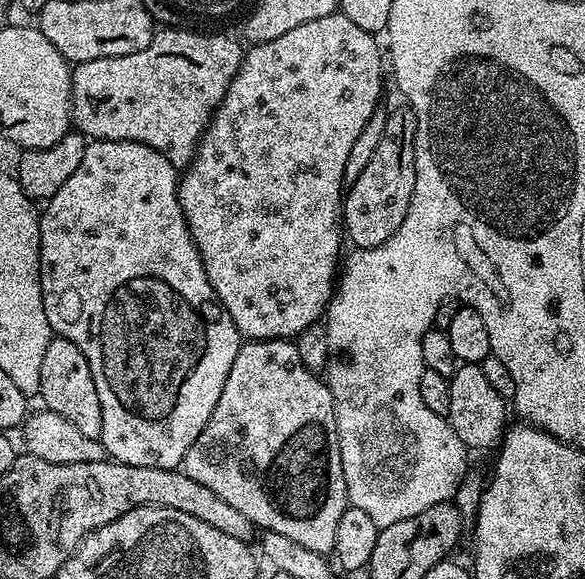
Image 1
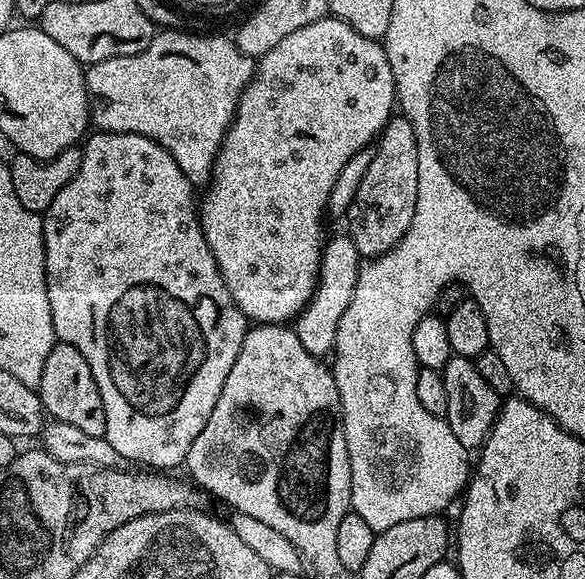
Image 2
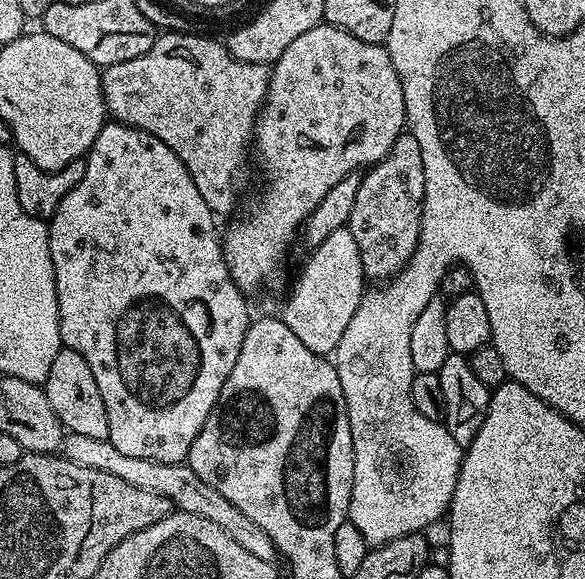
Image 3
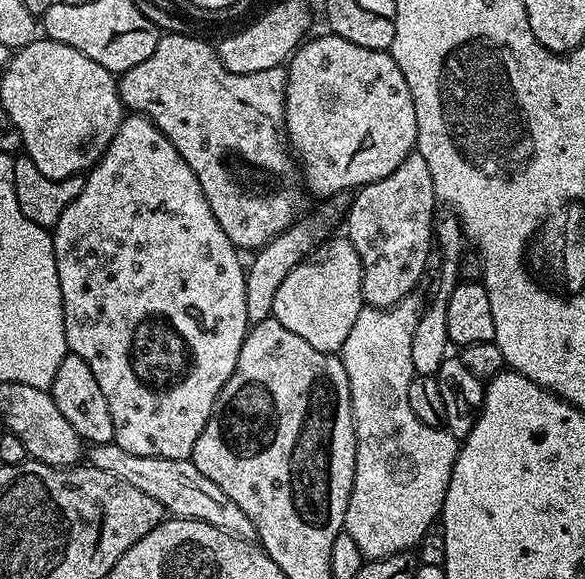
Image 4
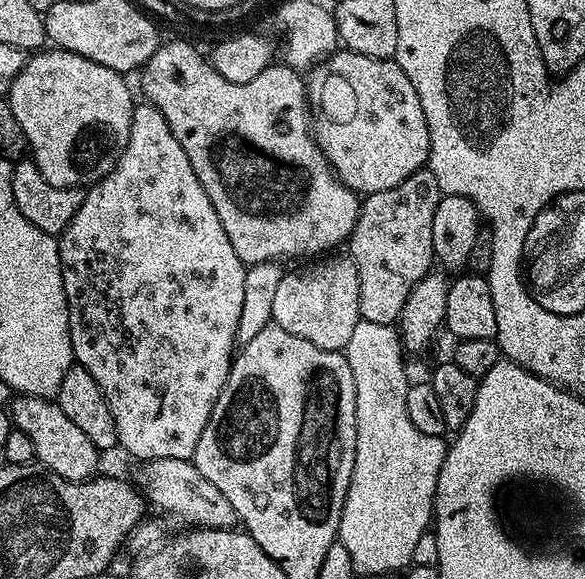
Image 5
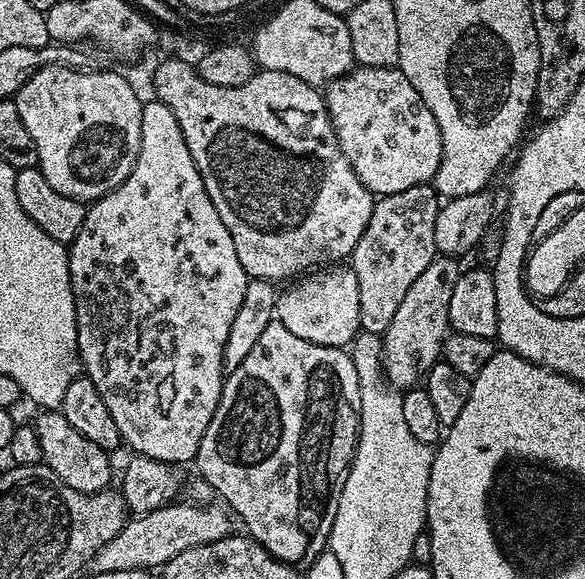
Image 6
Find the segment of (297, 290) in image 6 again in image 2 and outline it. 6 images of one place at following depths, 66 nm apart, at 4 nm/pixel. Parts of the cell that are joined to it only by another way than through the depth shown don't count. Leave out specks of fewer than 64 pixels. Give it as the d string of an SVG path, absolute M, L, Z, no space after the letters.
M347 234L332 237L321 249L319 278L315 294L294 322L298 340L311 356L323 357L335 347L338 322L354 298L354 286L358 280L362 257Z

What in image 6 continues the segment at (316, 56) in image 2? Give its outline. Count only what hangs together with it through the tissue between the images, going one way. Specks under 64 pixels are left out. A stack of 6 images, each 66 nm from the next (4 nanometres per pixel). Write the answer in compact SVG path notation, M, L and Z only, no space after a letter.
M353 67L347 76L340 76L327 85L326 91L323 93L323 98L324 105L328 107L328 116L332 119L332 125L336 131L336 137L340 143L342 154L346 154L346 158L350 162L354 174L358 174L360 181L372 191L373 197L379 198L381 196L389 196L390 194L398 194L398 190L410 190L410 186L418 186L419 184L427 184L435 181L436 171L442 162L442 134L438 130L438 122L434 122L434 114L430 114L430 110L424 105L422 98L418 94L418 90L414 90L414 86L410 86L410 78L406 78L406 74L402 74L399 67Z

